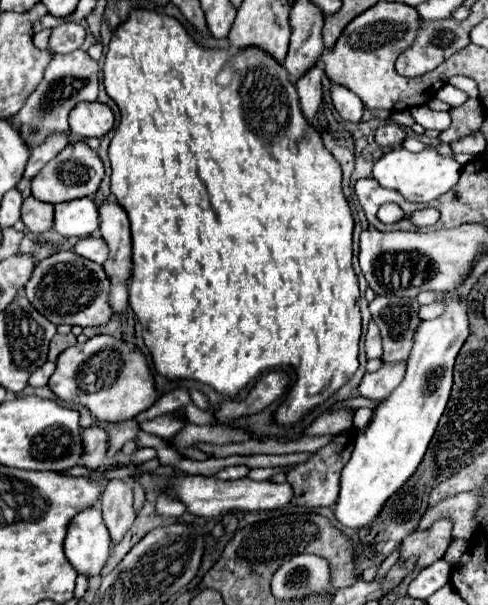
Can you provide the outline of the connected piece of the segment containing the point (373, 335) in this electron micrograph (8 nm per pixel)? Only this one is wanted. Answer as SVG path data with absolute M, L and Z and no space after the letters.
M372 320L368 324L368 332L366 332L366 356L368 358L380 358L382 356L380 332L378 332L378 326Z

